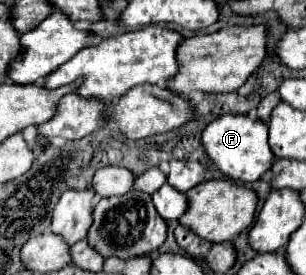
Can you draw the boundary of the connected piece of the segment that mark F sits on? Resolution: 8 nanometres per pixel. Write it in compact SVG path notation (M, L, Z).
M227 113L207 125L201 141L203 141L203 147L209 155L209 159L215 163L215 167L223 175L227 175L229 179L239 181L239 183L253 183L253 181L261 179L261 175L265 171L269 171L275 161L273 151L269 149L269 143L267 143L267 133L269 133L269 127L265 121L251 119L249 115Z

